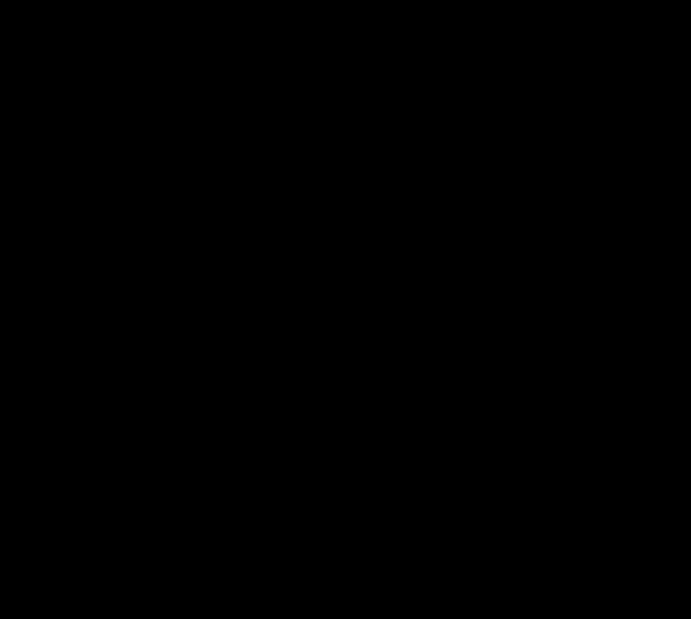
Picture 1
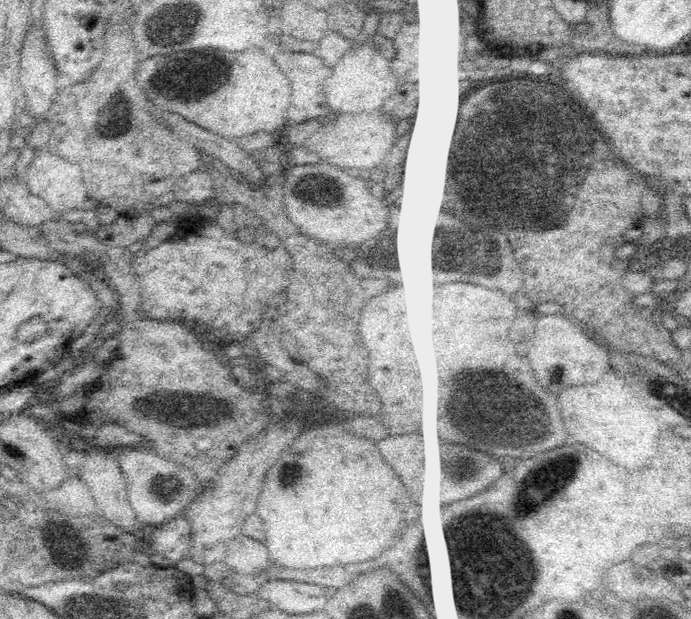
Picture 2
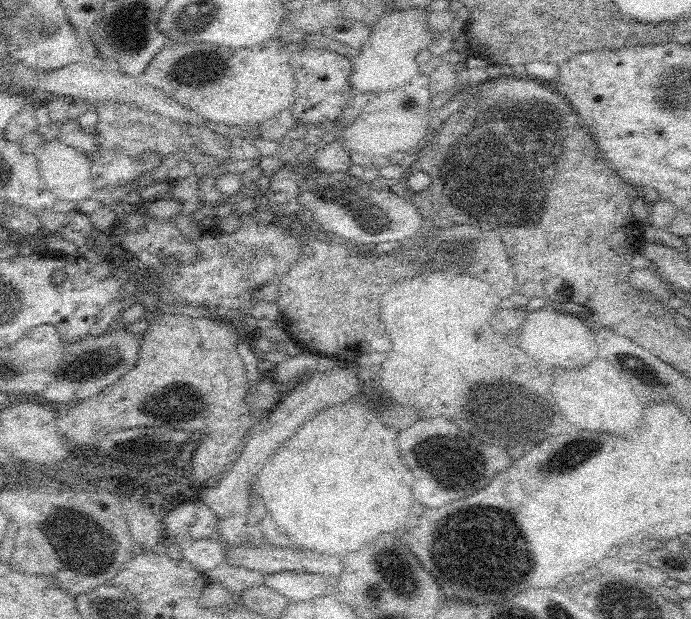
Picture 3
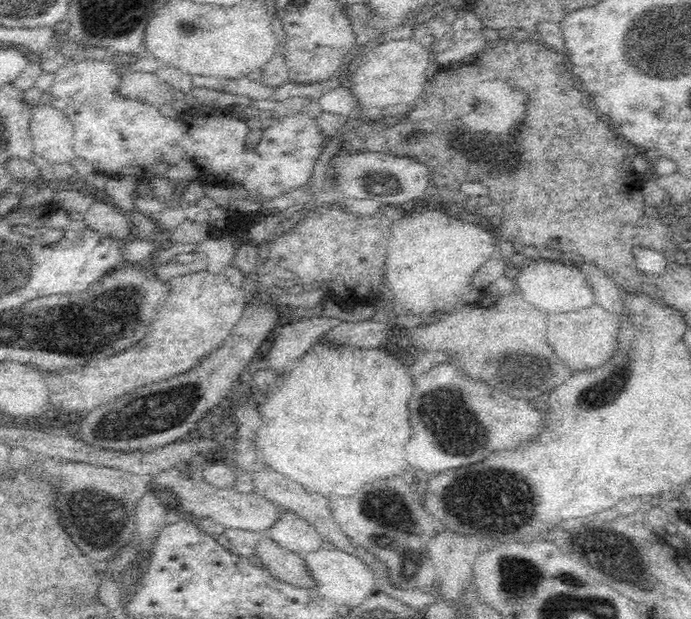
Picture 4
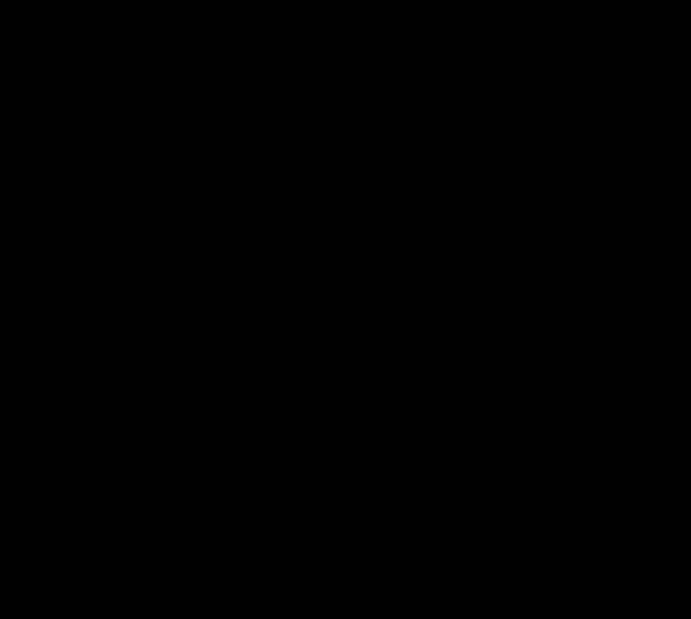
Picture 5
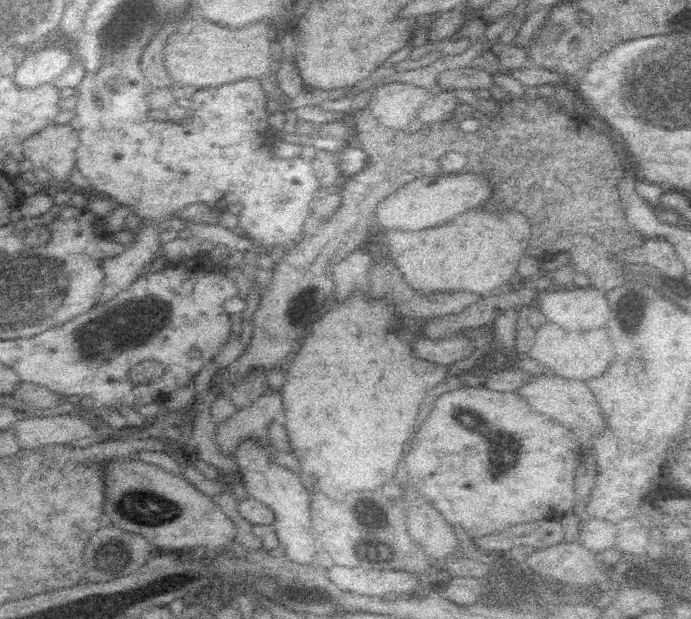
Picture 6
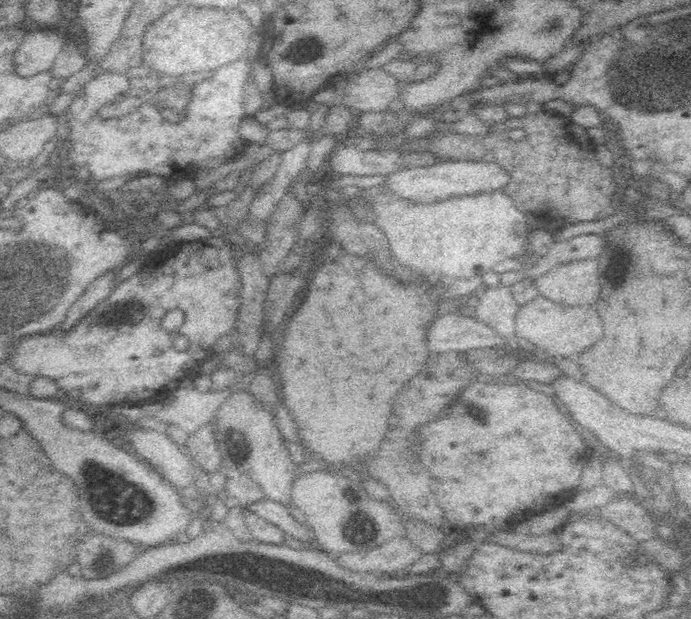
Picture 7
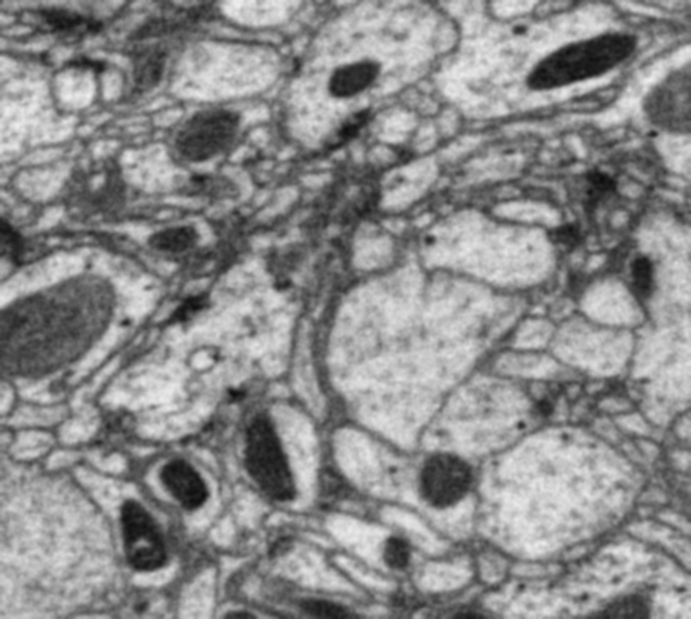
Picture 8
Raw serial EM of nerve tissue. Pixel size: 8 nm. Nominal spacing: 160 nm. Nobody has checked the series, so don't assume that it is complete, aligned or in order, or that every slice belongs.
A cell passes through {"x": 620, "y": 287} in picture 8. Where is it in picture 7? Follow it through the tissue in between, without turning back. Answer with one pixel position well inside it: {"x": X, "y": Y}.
{"x": 573, "y": 285}

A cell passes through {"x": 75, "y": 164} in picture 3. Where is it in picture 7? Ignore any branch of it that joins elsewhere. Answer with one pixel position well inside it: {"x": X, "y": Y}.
{"x": 22, "y": 143}

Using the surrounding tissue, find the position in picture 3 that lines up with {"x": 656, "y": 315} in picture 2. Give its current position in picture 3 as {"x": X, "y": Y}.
{"x": 646, "y": 315}

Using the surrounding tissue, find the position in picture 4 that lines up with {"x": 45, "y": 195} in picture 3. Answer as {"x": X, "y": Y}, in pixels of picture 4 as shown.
{"x": 38, "y": 165}

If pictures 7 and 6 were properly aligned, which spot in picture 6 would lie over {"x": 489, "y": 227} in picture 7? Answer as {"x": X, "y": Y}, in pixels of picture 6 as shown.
{"x": 504, "y": 235}

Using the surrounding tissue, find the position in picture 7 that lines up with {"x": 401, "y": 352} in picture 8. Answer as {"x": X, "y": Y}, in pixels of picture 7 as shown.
{"x": 366, "y": 313}

